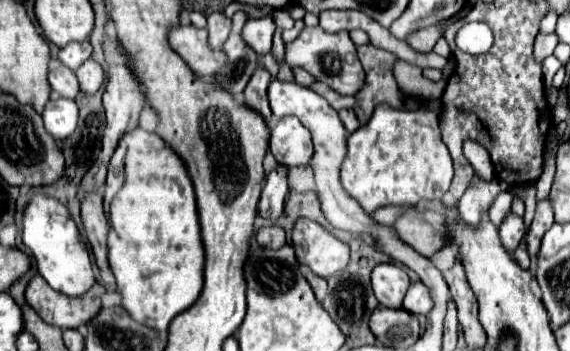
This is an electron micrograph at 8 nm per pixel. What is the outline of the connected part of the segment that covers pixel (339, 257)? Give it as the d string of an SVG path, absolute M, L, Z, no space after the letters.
M304 217L294 223L292 247L298 263L308 265L318 277L324 279L336 271L342 271L350 259L350 249L346 243L328 233L320 223Z

